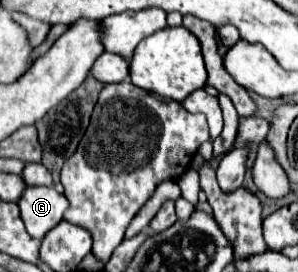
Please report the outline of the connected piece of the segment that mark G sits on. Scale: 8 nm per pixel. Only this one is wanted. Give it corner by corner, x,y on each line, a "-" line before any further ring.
25,187
17,205
27,233
35,239
43,239
45,233
63,219
69,201
53,187

